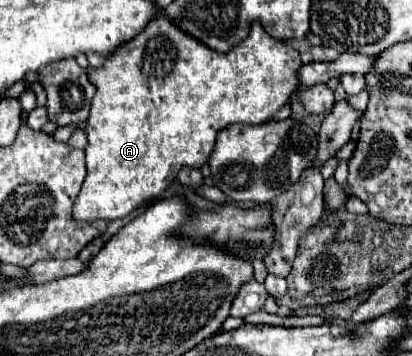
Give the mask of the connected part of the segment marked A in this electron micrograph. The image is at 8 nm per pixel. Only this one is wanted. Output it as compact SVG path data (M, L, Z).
M167 17L151 19L139 35L121 43L105 57L101 67L87 67L87 77L97 87L91 101L87 133L87 177L75 199L73 219L121 219L147 199L157 199L177 179L181 167L203 167L215 147L219 129L233 123L267 123L299 85L301 59L295 49L273 39L259 23L253 23L249 37L221 55L203 47L197 39L183 35Z

